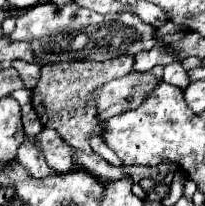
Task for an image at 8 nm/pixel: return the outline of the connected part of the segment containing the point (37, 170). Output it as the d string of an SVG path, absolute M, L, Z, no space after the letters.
M26 137L26 141L22 143L22 149L18 149L18 163L34 177L34 179L44 179L50 175L56 175L56 171L52 171L42 153L38 153L38 147L32 145L34 137Z

